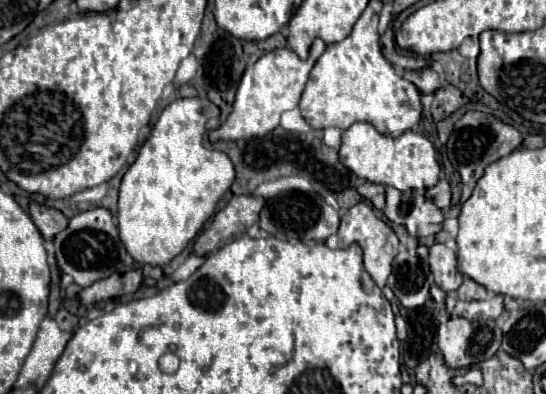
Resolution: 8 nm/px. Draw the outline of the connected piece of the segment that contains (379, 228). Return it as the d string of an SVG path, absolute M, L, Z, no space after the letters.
M365 202L355 204L343 218L341 218L341 226L339 226L339 248L347 248L351 244L359 244L363 248L363 266L365 270L371 274L371 278L375 280L375 284L379 288L383 288L387 284L387 278L391 274L391 262L397 256L397 246L399 240L393 232L393 228L389 224L385 224L381 218L375 216L373 208L367 206Z

